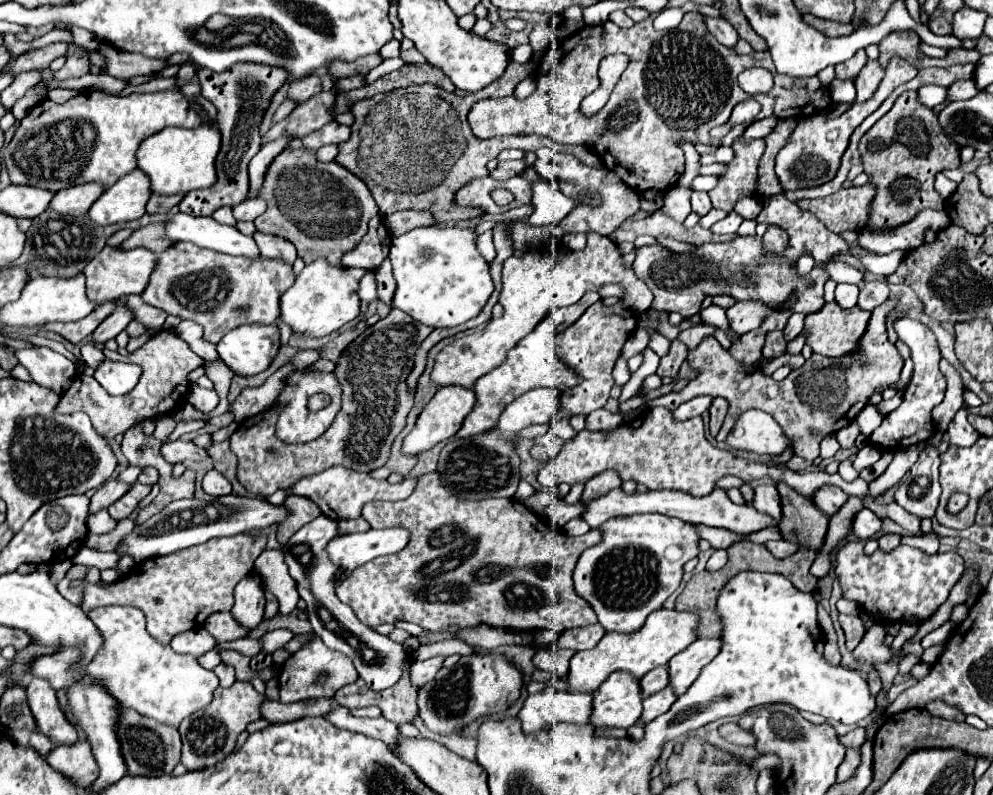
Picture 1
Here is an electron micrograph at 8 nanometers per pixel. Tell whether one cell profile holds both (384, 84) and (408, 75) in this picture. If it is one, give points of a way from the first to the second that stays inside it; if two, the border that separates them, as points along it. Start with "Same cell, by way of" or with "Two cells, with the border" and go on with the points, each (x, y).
Same cell, by way of (396, 83)

